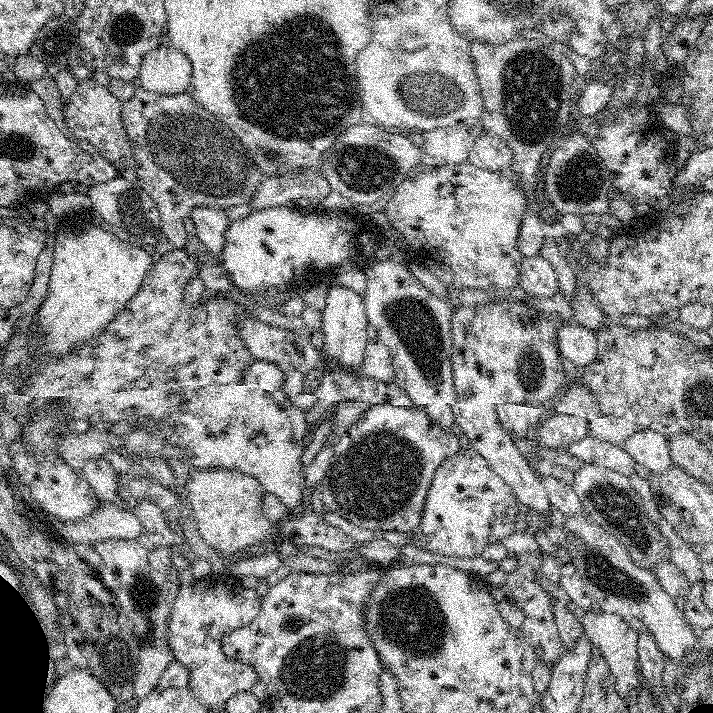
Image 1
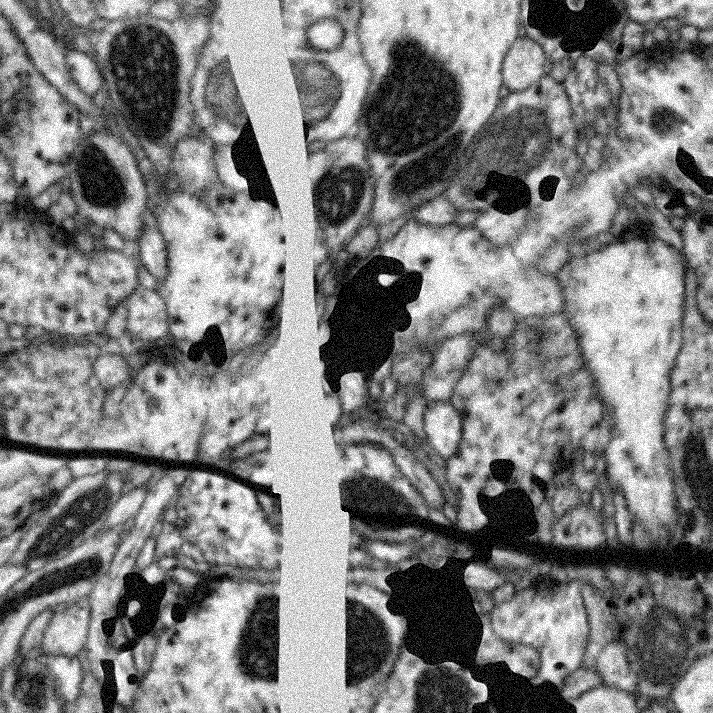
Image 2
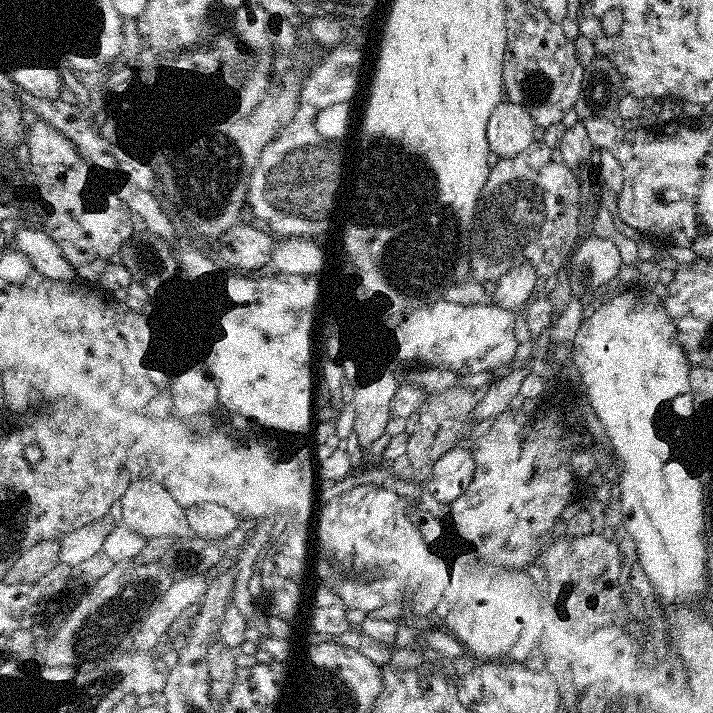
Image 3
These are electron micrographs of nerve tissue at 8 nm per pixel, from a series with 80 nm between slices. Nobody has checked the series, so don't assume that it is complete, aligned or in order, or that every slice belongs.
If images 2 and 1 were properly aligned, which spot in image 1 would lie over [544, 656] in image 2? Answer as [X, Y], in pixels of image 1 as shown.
[213, 646]

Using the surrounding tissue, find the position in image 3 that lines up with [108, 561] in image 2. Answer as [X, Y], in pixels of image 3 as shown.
[178, 649]

